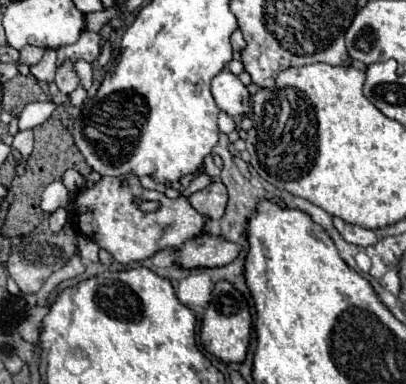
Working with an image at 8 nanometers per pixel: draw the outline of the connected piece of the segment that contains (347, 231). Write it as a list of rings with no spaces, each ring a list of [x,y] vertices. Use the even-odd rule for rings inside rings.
[[[334,218],[334,226],[338,228],[338,232],[344,236],[346,242],[356,244],[356,246],[374,246],[378,242],[378,236],[374,230],[366,230],[354,224],[348,224],[340,218]]]

